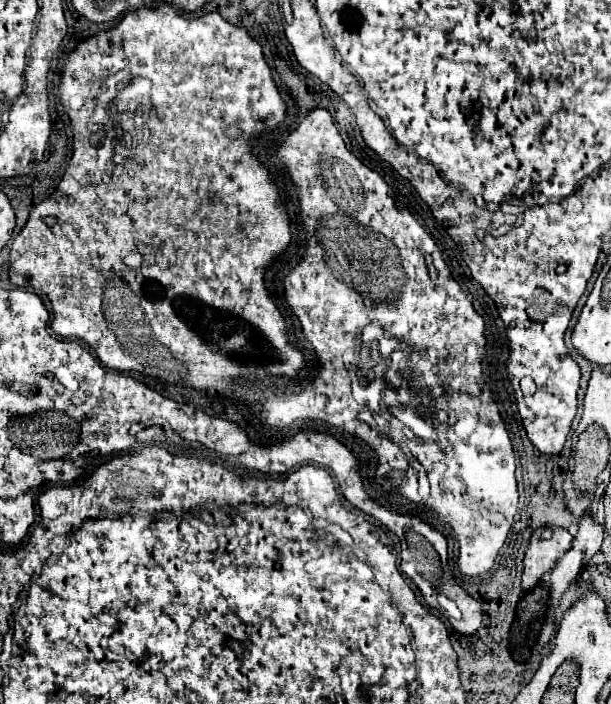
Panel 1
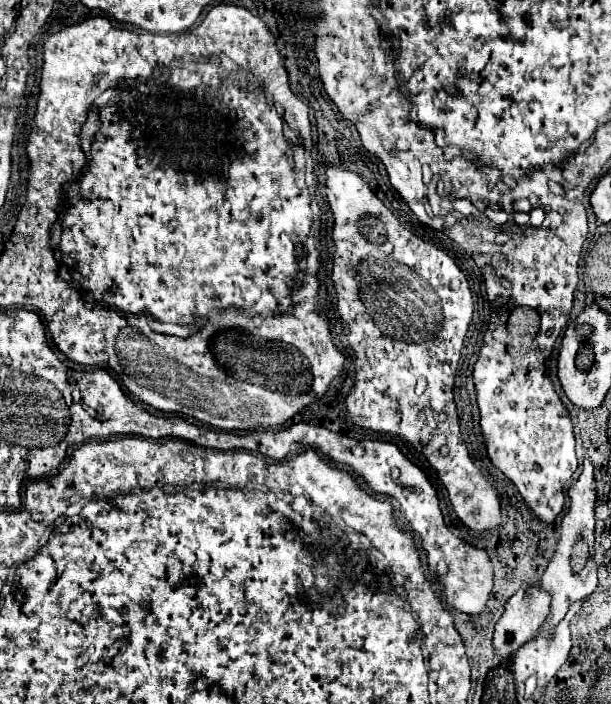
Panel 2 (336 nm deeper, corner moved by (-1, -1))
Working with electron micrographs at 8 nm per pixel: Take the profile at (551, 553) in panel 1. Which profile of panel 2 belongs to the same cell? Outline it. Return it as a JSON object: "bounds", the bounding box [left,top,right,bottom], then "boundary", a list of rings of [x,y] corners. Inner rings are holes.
{"bounds":[493,585,551,659],"boundary":[[[531,585],[527,589],[519,589],[505,603],[505,613],[497,621],[495,633],[493,633],[493,645],[503,659],[509,659],[515,653],[515,649],[519,649],[519,645],[527,643],[539,631],[539,627],[543,625],[543,621],[549,615],[549,603],[551,603],[551,595],[549,595],[549,591],[541,589],[541,585]]]}

